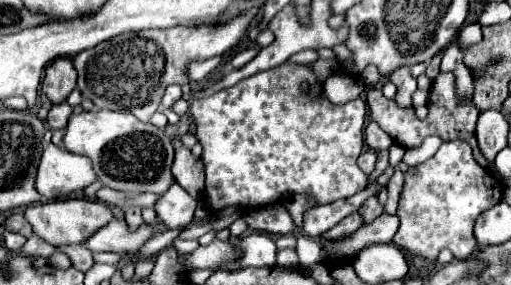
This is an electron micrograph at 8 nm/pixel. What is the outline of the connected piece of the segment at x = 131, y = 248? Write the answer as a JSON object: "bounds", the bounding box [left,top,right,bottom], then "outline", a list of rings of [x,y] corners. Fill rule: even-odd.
{"bounds":[83,220,155,254],"outline":[[[113,220],[103,226],[93,238],[83,242],[91,252],[117,252],[117,254],[137,254],[141,246],[155,234],[155,226],[141,224],[137,230],[129,230],[125,220]]]}

